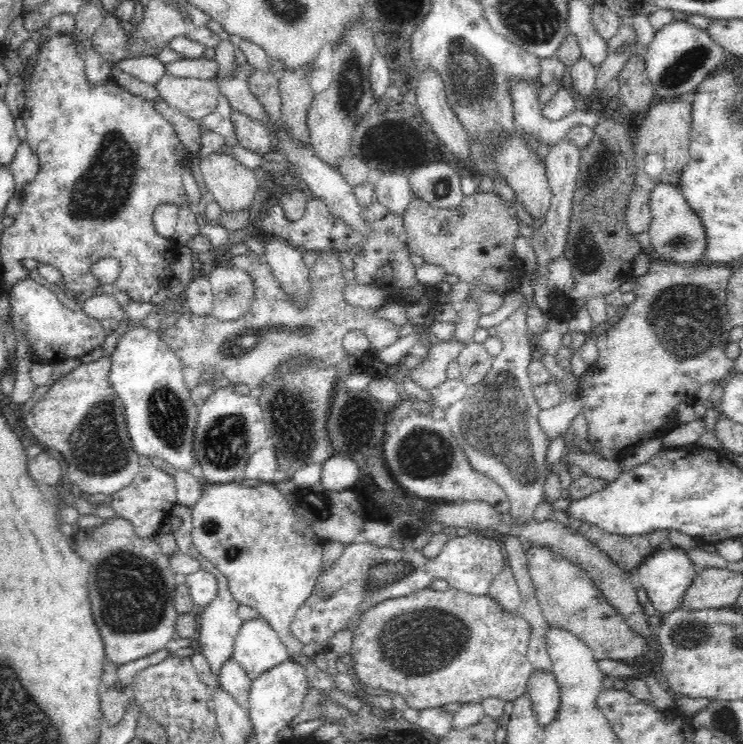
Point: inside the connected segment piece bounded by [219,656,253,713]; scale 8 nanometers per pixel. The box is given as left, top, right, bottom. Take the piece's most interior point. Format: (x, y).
(232, 677)

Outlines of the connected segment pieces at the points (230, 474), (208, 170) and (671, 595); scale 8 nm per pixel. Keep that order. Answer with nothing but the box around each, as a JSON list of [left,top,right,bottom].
[[194,388,269,482],[199,152,259,212],[635,547,696,616]]

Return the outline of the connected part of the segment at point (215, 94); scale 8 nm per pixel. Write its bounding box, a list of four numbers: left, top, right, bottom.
[155,74,221,121]

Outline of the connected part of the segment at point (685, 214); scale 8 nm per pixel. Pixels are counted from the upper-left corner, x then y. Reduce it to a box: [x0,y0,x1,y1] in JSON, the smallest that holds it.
[648,184,706,264]

